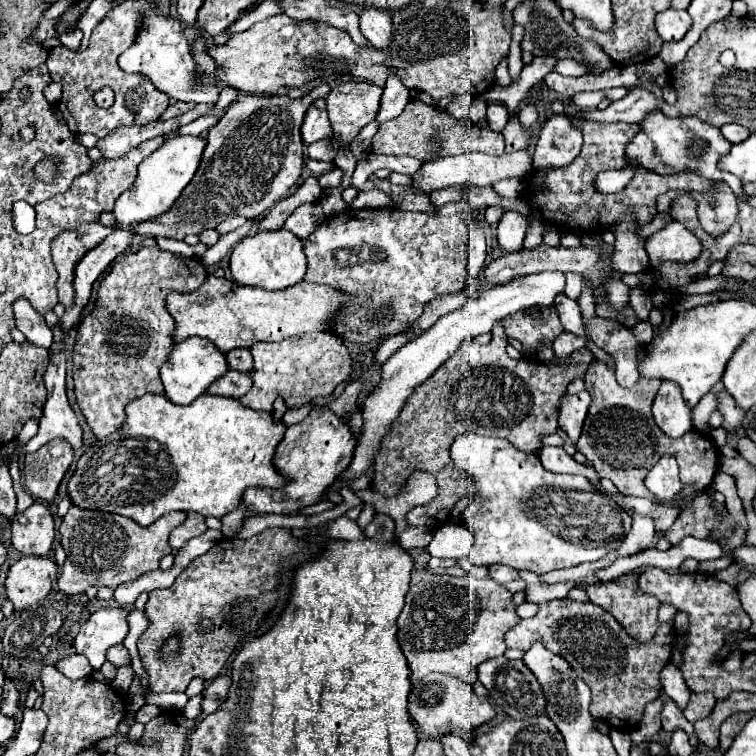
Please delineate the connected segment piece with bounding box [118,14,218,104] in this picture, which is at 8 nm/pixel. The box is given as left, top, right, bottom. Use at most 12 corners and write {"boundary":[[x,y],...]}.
{"boundary":[[144,18],[118,66],[176,100],[216,104],[200,86],[180,22]]}

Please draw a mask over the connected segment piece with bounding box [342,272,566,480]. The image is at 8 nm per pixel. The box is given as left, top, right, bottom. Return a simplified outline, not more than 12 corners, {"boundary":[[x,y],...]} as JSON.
{"boundary":[[562,272],[514,278],[438,318],[382,366],[350,468],[364,474],[406,398],[466,338],[564,290]]}

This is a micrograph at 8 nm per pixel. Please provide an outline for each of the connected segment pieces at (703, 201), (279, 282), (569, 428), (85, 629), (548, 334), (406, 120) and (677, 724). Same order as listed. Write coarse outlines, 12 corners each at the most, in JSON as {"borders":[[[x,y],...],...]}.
{"borders":[[[716,182],[712,202],[698,198],[698,218],[710,236],[736,222],[736,196]],[[258,232],[230,254],[240,286],[282,290],[306,274],[296,236]],[[584,380],[568,384],[558,424],[578,442],[590,408]],[[102,608],[82,624],[78,654],[102,668],[128,634],[124,608]],[[506,318],[508,338],[526,348],[552,344],[560,318]],[[420,100],[372,138],[370,152],[420,162],[500,156],[504,136]],[[666,698],[662,708],[662,730],[684,730],[692,734],[692,724],[682,710]]]}

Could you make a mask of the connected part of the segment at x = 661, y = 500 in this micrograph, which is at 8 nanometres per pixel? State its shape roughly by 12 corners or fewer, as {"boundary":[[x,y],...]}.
{"boundary":[[662,456],[644,478],[656,504],[682,490],[676,460]]}

